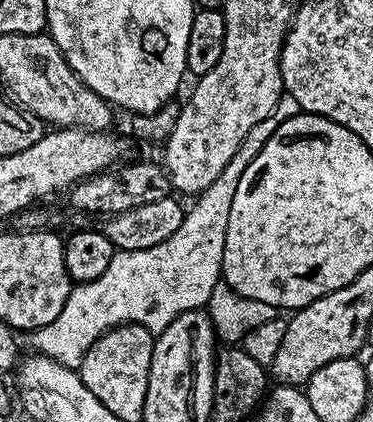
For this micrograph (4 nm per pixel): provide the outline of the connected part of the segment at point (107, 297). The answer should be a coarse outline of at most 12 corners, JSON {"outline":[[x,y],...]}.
{"outline":[[283,93],[180,228],[115,252],[29,335],[37,353],[81,371],[107,330],[157,336],[220,284],[236,184],[299,112]]}

